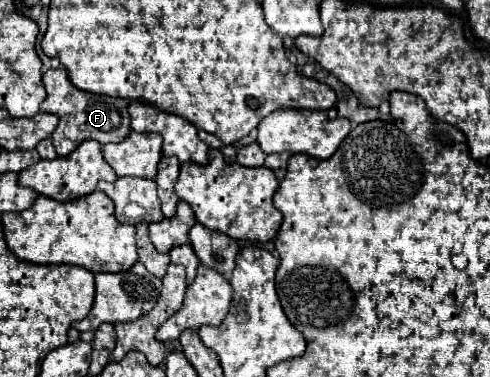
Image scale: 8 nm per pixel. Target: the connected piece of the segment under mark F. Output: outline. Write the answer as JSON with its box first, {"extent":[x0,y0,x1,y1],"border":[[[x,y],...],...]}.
{"extent":[40,68,130,156],"border":[[[64,68],[58,70],[46,70],[42,76],[42,82],[46,86],[46,100],[40,104],[42,112],[54,112],[60,118],[60,124],[52,132],[52,142],[58,152],[58,156],[68,156],[76,146],[84,140],[96,140],[100,144],[110,142],[122,142],[130,134],[130,114],[128,114],[128,100],[126,98],[110,98],[100,94],[90,94],[84,90],[78,90]]]}

